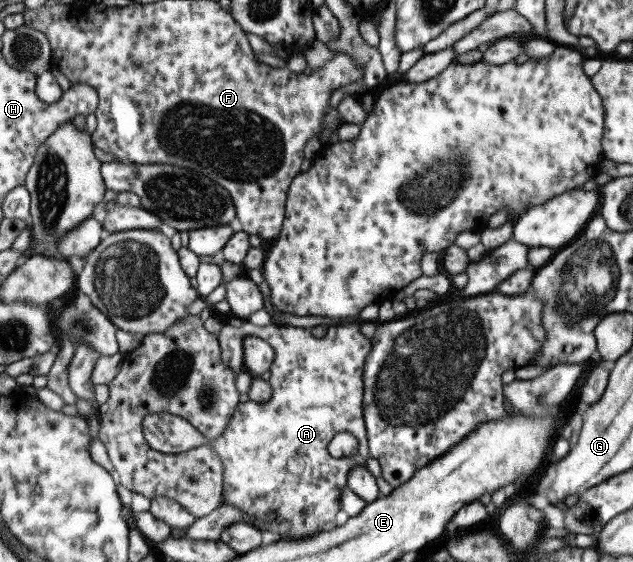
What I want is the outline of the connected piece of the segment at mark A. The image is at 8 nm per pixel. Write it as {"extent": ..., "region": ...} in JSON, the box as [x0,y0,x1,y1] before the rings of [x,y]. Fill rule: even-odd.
{"extent":[141,321,371,541],"region":[[[245,321],[239,327],[231,327],[231,325],[223,324],[219,334],[217,335],[219,352],[221,353],[221,363],[229,368],[229,370],[235,371],[235,373],[237,373],[237,369],[242,367],[242,339],[245,336],[257,337],[272,347],[274,351],[274,358],[268,369],[270,373],[268,383],[271,386],[271,397],[269,397],[269,399],[263,404],[255,404],[251,401],[243,403],[239,402],[236,407],[236,411],[233,411],[231,417],[229,417],[229,421],[227,421],[227,425],[225,425],[223,433],[221,433],[219,437],[215,437],[211,443],[207,443],[207,439],[205,439],[203,435],[201,435],[193,426],[191,426],[191,424],[189,424],[185,418],[165,412],[149,412],[149,414],[142,416],[143,422],[141,422],[141,429],[144,440],[146,441],[146,445],[155,451],[160,451],[161,453],[175,454],[183,453],[183,451],[200,447],[203,444],[209,444],[209,448],[211,448],[211,450],[213,450],[213,452],[219,456],[219,461],[221,462],[221,466],[223,466],[223,491],[221,493],[221,496],[223,496],[223,504],[237,507],[239,510],[241,510],[241,512],[243,512],[243,514],[249,514],[249,516],[251,516],[251,526],[257,528],[259,531],[267,530],[277,533],[278,535],[287,533],[289,534],[287,535],[287,538],[290,538],[291,541],[294,541],[294,539],[304,539],[304,537],[310,537],[311,535],[314,535],[315,532],[333,527],[335,513],[337,513],[337,510],[340,508],[339,494],[341,494],[341,488],[343,488],[343,486],[345,486],[347,483],[347,474],[349,474],[349,470],[351,470],[353,466],[357,466],[359,464],[365,465],[366,460],[369,457],[369,449],[366,441],[366,433],[363,421],[363,407],[361,407],[361,400],[363,399],[363,383],[361,381],[361,372],[363,372],[362,369],[363,364],[365,364],[365,356],[367,356],[367,352],[369,352],[371,345],[369,339],[364,339],[360,332],[361,331],[359,331],[358,322],[345,325],[340,323],[328,325],[325,329],[325,335],[323,335],[323,337],[319,337],[319,339],[311,335],[310,328],[280,325],[274,322],[266,326],[253,325],[248,321]],[[341,431],[347,431],[349,435],[353,435],[353,437],[355,437],[355,441],[357,441],[357,452],[353,452],[353,454],[347,454],[347,456],[341,456],[341,458],[334,458],[333,456],[329,455],[329,452],[327,452],[327,444],[329,441],[331,441],[331,439],[333,439],[333,435],[337,435],[337,433]]]}

